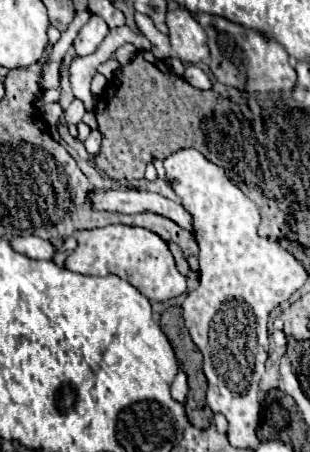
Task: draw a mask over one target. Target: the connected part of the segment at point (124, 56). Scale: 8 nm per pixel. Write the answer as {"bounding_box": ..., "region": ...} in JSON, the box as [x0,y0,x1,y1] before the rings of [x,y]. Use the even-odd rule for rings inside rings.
{"bounding_box":[114,43,136,65],"region":[[[126,43],[126,45],[118,47],[114,55],[116,55],[116,61],[118,61],[120,65],[124,65],[124,63],[128,63],[128,61],[136,55],[136,47],[134,47],[132,43]]]}

